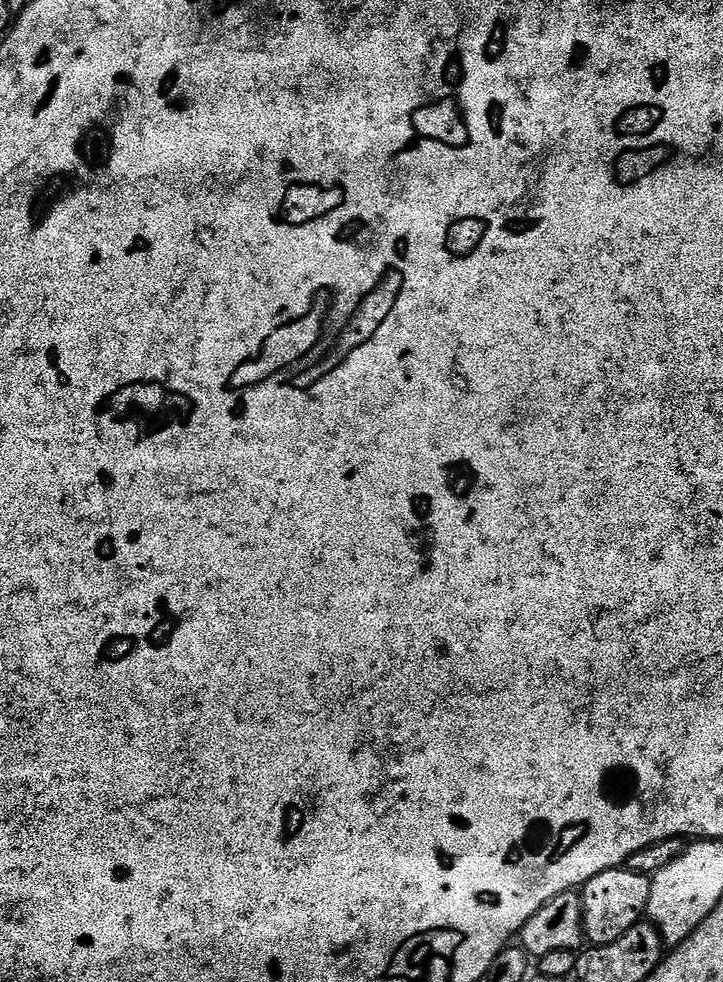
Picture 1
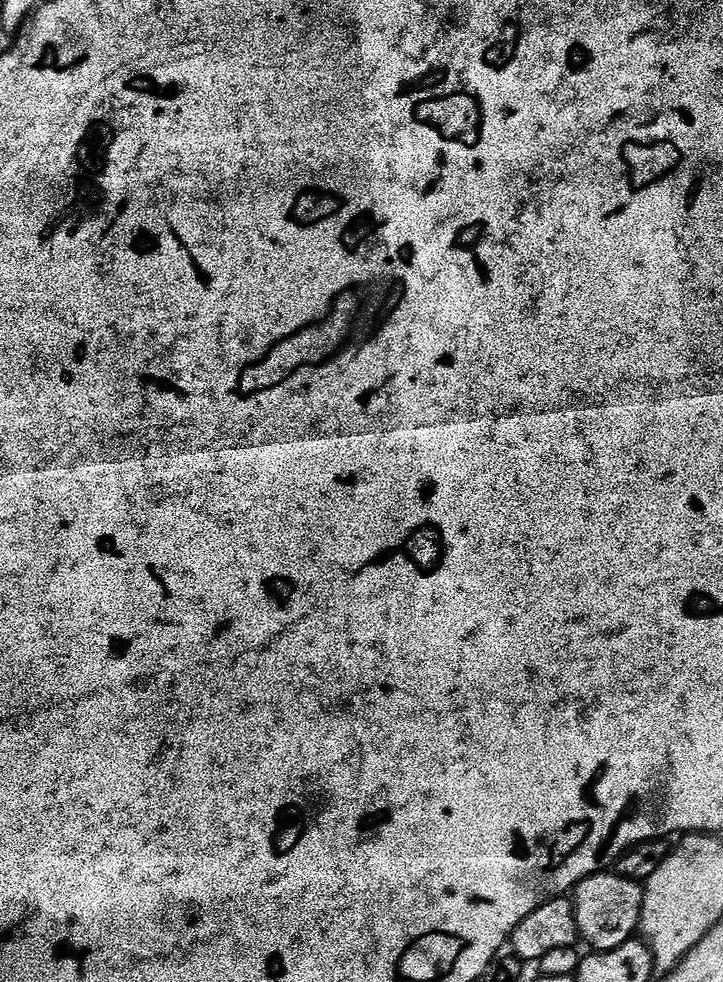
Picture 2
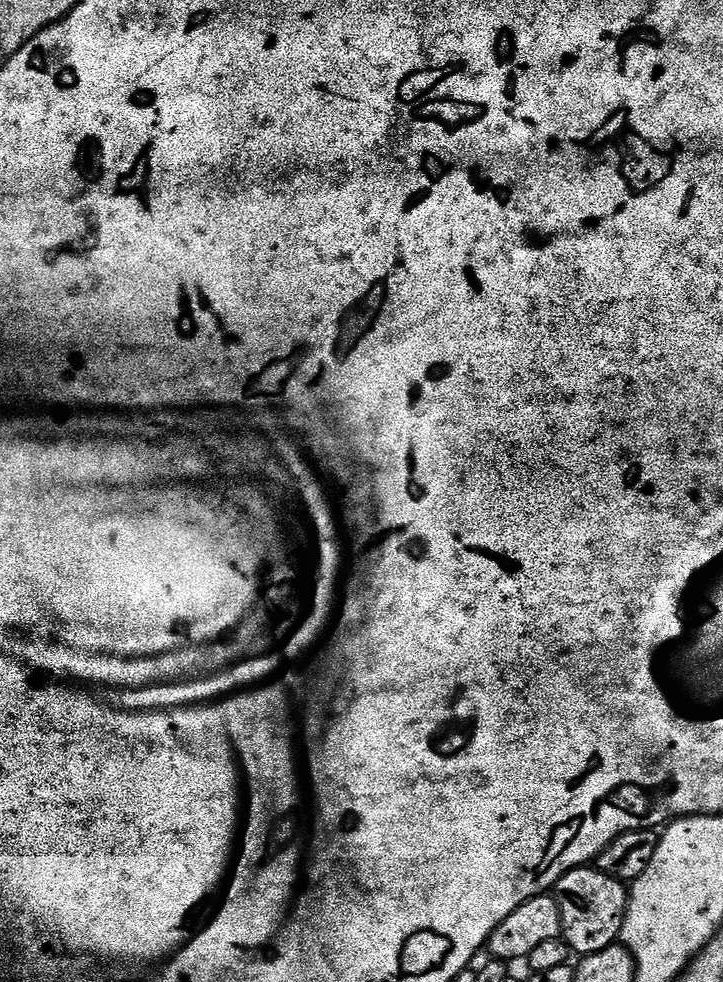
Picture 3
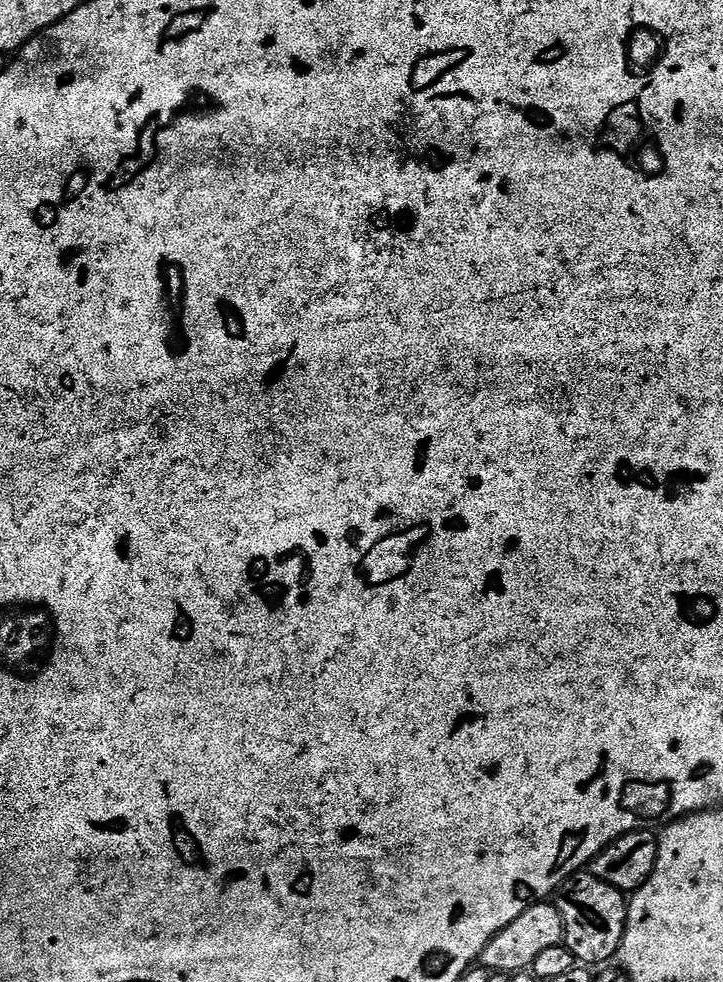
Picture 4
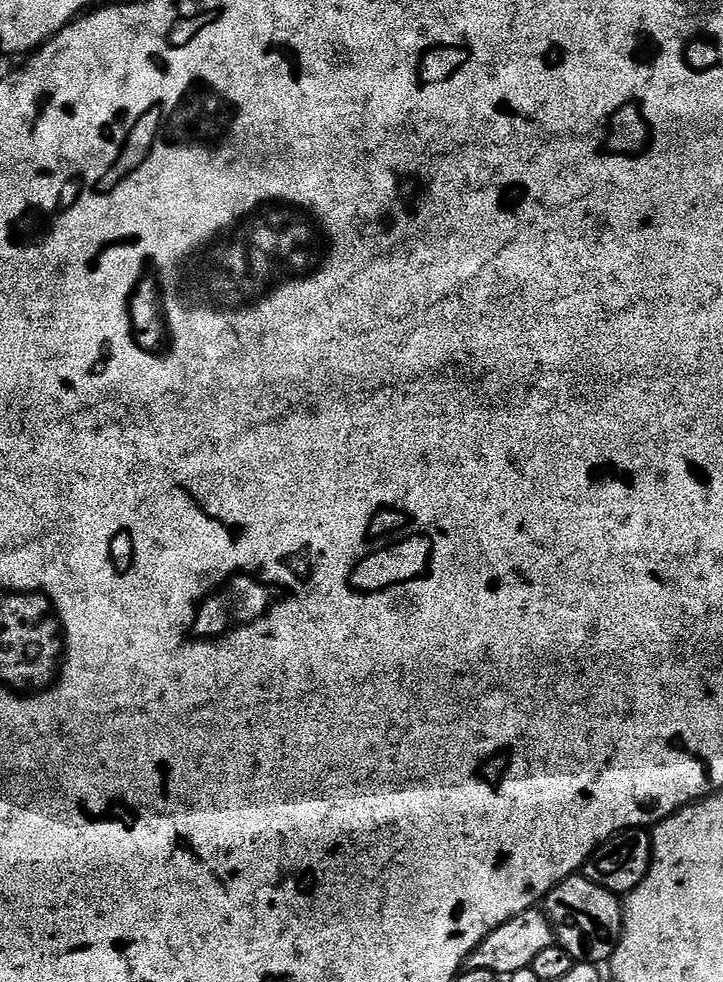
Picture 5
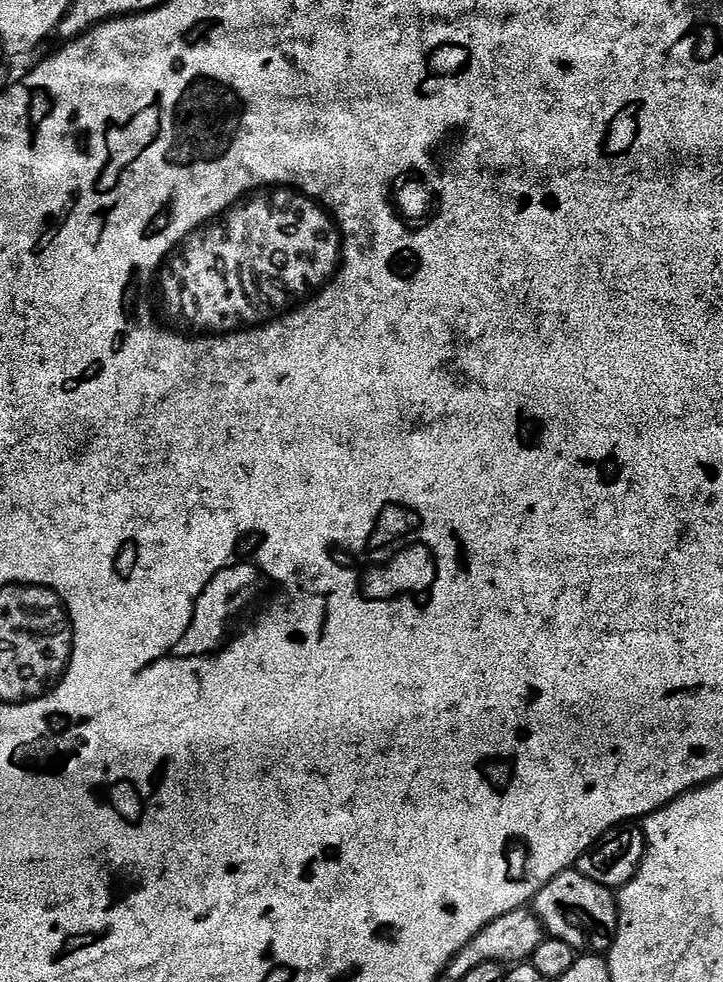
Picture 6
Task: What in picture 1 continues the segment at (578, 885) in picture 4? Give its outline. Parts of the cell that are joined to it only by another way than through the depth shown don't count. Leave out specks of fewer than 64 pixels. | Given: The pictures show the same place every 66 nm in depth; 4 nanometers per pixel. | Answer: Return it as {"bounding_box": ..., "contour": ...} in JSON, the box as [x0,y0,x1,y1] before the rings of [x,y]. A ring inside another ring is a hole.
{"bounding_box":[580,867,652,945],"contour":[[[627,867],[611,868],[586,882],[582,889],[580,901],[584,911],[584,935],[589,945],[609,944],[630,926],[641,923],[645,919],[650,902],[652,882],[649,877],[629,872]]]}

